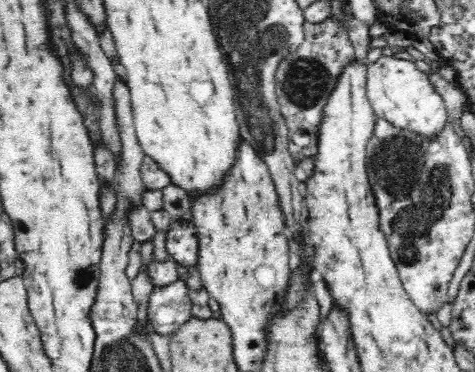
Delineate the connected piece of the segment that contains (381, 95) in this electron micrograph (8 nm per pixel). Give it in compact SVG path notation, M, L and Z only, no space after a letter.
M384 56L368 67L366 78L367 94L378 118L384 118L397 124L401 128L411 128L415 132L422 132L425 136L439 132L447 118L443 98L437 93L431 78L417 68L415 61L397 58L397 56Z

